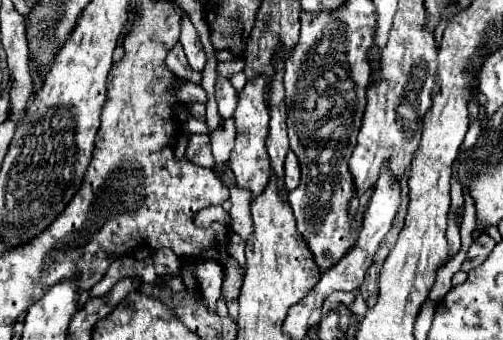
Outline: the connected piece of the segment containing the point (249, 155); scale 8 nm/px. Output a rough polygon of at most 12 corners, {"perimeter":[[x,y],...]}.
{"perimeter":[[267,79],[237,97],[229,167],[237,185],[261,195],[271,165]]}

